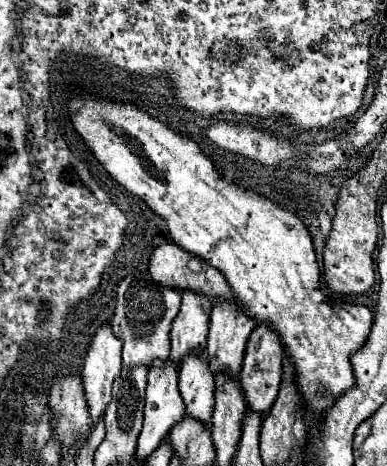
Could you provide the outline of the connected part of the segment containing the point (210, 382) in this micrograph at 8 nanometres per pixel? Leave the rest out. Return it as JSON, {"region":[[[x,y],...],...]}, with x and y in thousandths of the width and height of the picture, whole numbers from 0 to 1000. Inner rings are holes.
{"region":[[[486,764],[465,781],[460,837],[481,867],[481,888],[537,910],[553,871],[553,811],[537,794],[532,764]]]}

